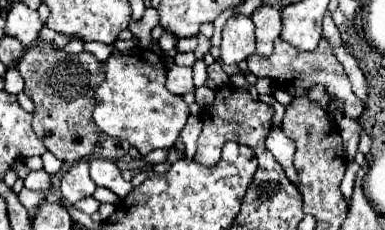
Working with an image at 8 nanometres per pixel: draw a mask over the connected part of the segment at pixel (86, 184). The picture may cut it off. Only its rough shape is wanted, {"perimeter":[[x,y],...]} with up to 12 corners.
{"perimeter":[[86,161],[74,163],[62,177],[60,191],[72,205],[92,195],[96,185]]}

